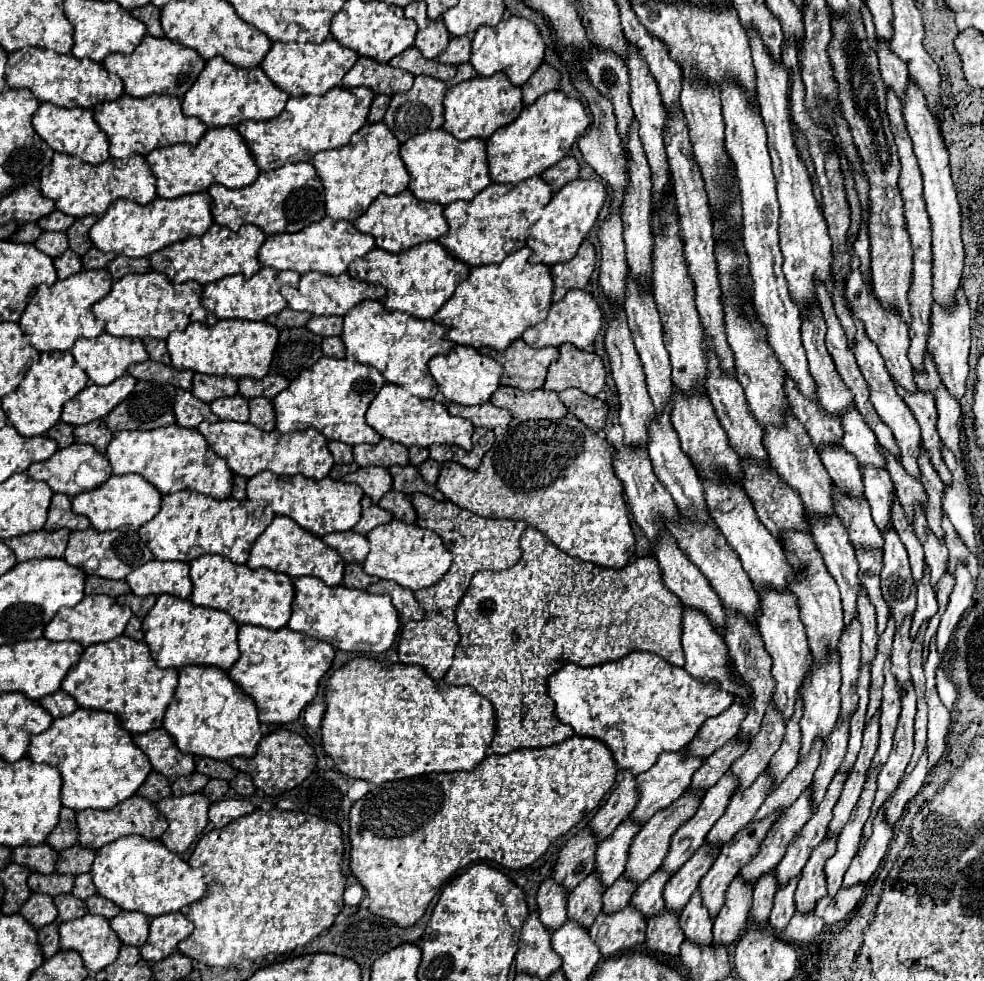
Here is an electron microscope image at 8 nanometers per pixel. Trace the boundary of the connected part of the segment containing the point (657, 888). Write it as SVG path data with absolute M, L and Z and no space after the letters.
M656 870L644 884L640 884L636 888L636 892L632 894L630 906L636 908L638 912L642 912L644 920L652 918L656 912L660 912L664 908L664 900L662 900L662 890L666 880L670 878L670 874L666 874L664 870Z

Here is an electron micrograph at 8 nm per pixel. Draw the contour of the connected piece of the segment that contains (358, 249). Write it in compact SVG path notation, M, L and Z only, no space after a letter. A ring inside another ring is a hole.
M326 216L324 220L310 224L300 232L268 236L258 252L258 258L262 266L272 264L272 268L276 270L296 270L300 274L318 270L336 276L336 274L344 274L354 258L368 254L372 248L376 248L374 236L358 232L352 224L348 224L348 220L332 220Z

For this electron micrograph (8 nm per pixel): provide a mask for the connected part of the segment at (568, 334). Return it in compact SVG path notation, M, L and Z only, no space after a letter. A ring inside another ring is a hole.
M572 290L568 292L560 302L554 302L550 308L550 314L544 322L528 328L522 334L522 340L532 346L532 348L546 348L546 346L560 346L560 344L574 344L578 348L588 348L590 344L594 344L596 336L602 330L602 310L596 302L596 298L586 292L586 290Z

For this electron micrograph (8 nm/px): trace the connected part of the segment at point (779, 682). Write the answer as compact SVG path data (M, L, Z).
M764 590L760 592L760 606L762 606L762 616L758 618L758 630L762 634L766 652L772 656L772 676L776 678L774 708L780 710L780 714L784 716L784 722L788 722L792 718L796 700L800 696L800 688L804 686L804 680L810 674L812 656L806 642L804 624L800 622L798 600L792 592L780 594L776 590Z

